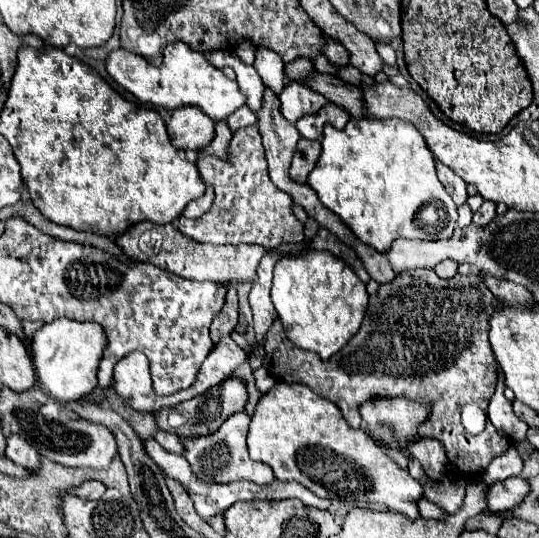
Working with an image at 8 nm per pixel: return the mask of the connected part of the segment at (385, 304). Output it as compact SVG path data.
M412 269L412 271L400 273L396 281L380 285L378 293L370 297L370 305L360 331L350 339L346 347L342 347L340 353L330 357L330 361L322 363L322 359L316 353L294 347L292 341L286 337L282 323L276 321L264 345L266 357L262 367L268 369L268 373L274 375L278 381L302 383L310 387L314 393L332 401L342 411L348 425L354 429L358 429L360 425L360 411L358 411L360 405L374 395L380 395L380 397L402 395L402 397L418 397L420 401L434 401L434 417L430 417L430 421L422 425L422 439L432 437L442 441L446 447L450 465L458 467L460 471L482 473L486 471L486 467L494 457L502 455L512 445L512 439L504 431L498 431L490 421L480 435L468 435L464 431L464 425L460 423L460 411L466 403L474 401L476 405L480 405L482 411L488 409L490 397L494 395L494 389L498 383L496 359L488 343L490 317L496 309L502 309L502 303L492 295L484 279L474 273L470 275L458 273L452 279L442 279L432 269Z

